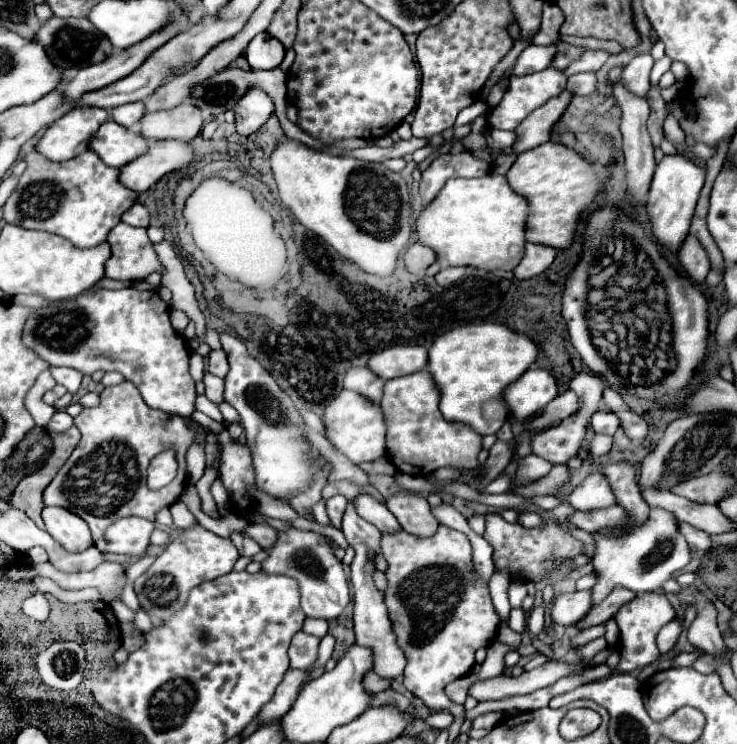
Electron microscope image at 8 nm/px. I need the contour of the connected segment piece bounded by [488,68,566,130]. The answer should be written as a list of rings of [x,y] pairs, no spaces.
[[[546,68],[544,72],[534,72],[534,74],[526,74],[526,76],[512,76],[508,90],[504,94],[504,98],[500,100],[498,106],[494,106],[488,112],[488,126],[496,128],[496,130],[516,130],[516,126],[536,108],[540,108],[546,100],[554,98],[556,94],[560,94],[566,88],[566,76],[564,72],[558,72],[556,68]]]

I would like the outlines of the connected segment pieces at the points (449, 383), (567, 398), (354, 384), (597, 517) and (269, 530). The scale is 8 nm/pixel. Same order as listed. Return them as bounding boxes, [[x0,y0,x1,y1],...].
[[428,322,536,436],[526,390,580,430],[344,368,384,406],[570,506,630,532],[244,524,278,550]]

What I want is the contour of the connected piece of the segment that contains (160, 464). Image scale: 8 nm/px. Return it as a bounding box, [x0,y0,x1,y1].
[148,448,176,490]

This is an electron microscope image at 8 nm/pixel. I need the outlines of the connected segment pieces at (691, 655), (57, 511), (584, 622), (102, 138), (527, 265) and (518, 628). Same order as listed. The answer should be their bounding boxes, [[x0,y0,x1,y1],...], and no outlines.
[[672,652,700,667],[42,506,92,552],[574,590,636,630],[88,120,150,168],[514,242,558,280],[508,608,526,634]]

